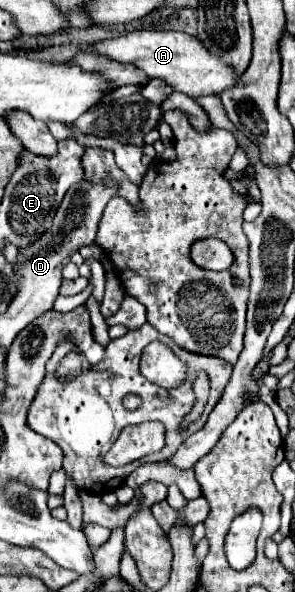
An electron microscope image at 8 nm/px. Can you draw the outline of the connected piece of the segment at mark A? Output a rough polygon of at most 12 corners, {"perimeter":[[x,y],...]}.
{"perimeter":[[129,31],[89,49],[189,97],[239,79],[199,39]]}

